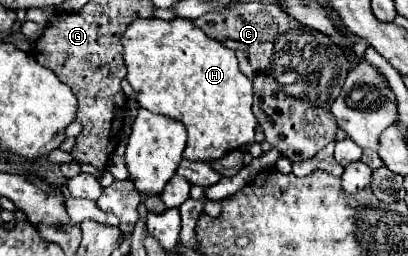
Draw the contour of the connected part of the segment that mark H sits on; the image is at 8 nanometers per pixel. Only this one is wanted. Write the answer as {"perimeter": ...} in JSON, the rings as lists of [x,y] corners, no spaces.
{"perimeter":[[[180,17],[170,23],[162,19],[136,19],[126,29],[122,47],[122,59],[128,69],[126,79],[132,85],[140,107],[184,123],[188,131],[184,159],[210,163],[224,157],[228,151],[254,143],[258,121],[252,113],[252,81],[238,69],[238,59],[232,49],[206,37],[198,27],[192,25],[192,21]]]}

